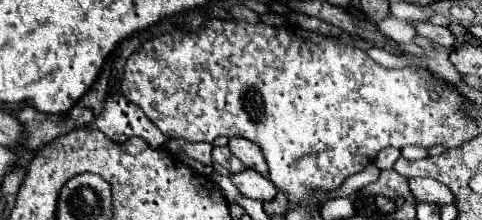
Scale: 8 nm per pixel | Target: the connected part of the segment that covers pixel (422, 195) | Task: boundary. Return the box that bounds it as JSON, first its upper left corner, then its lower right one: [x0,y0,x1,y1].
[410,179,454,203]

